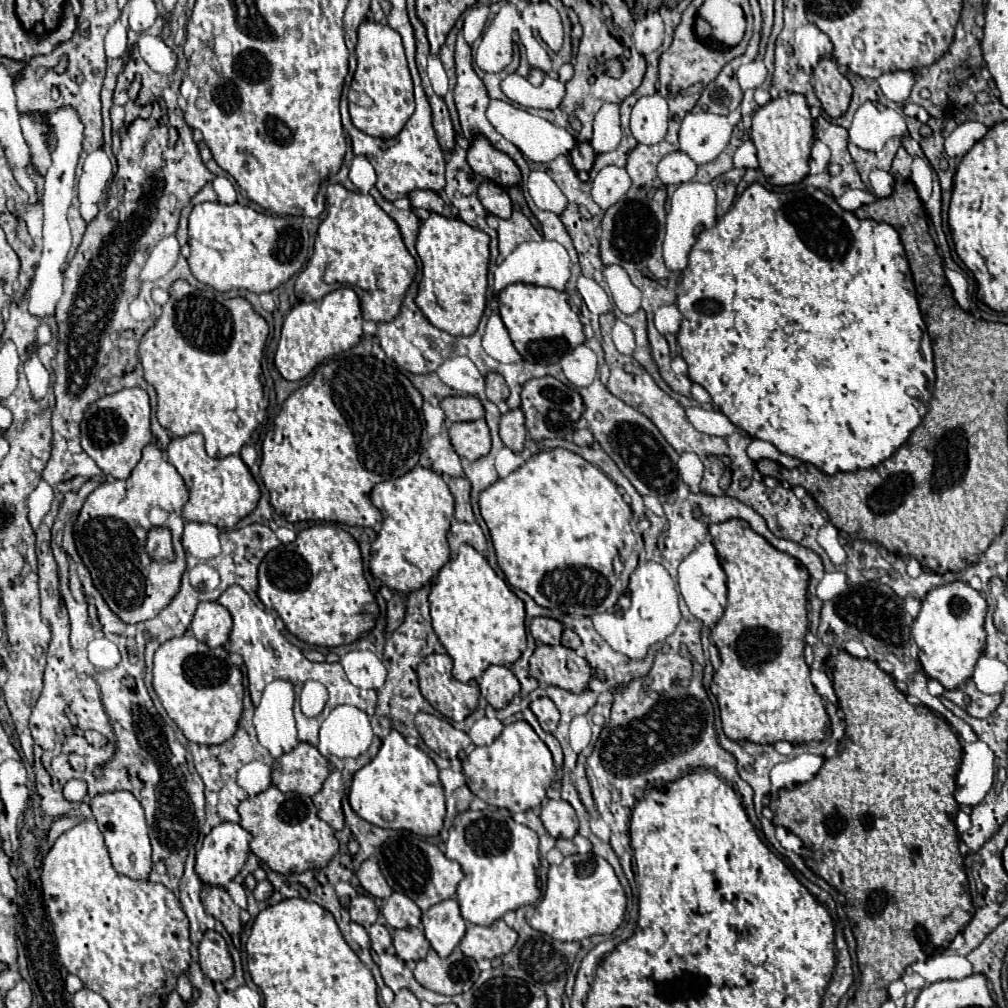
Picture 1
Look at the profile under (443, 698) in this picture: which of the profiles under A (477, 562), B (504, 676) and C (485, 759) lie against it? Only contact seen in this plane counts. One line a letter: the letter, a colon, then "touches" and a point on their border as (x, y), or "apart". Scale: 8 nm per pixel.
A: touches (454, 676)
B: touches (479, 690)
C: apart

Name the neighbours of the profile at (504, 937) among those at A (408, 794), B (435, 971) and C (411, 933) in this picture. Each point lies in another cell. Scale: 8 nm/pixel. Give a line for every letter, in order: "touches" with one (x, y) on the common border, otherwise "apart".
A: apart
B: touches (465, 954)
C: apart

